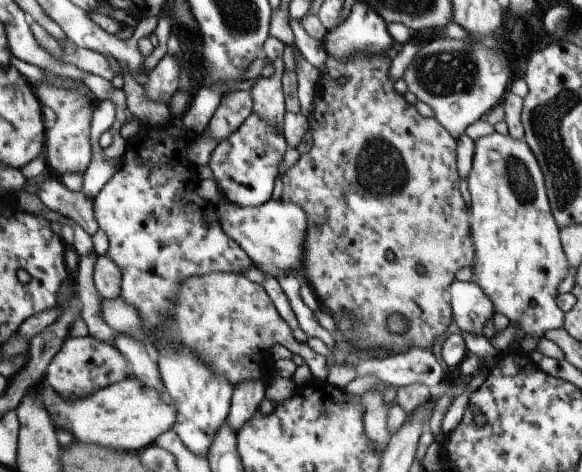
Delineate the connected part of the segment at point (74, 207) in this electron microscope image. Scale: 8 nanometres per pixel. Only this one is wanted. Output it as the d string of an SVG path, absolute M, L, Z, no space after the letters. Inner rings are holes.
M54 175L43 183L36 195L43 206L70 218L89 236L98 228L94 217L93 197L81 191L67 190Z

